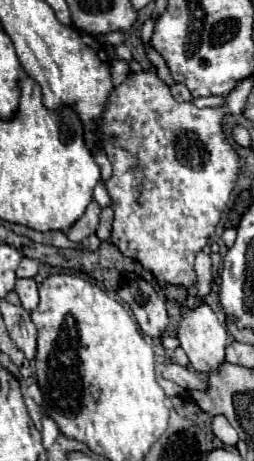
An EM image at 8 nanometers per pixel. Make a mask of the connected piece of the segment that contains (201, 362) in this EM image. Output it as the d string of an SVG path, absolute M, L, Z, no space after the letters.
M198 305L194 309L182 307L182 317L178 323L178 339L186 351L192 367L198 373L216 373L224 363L226 349L226 327L218 321L208 305Z

